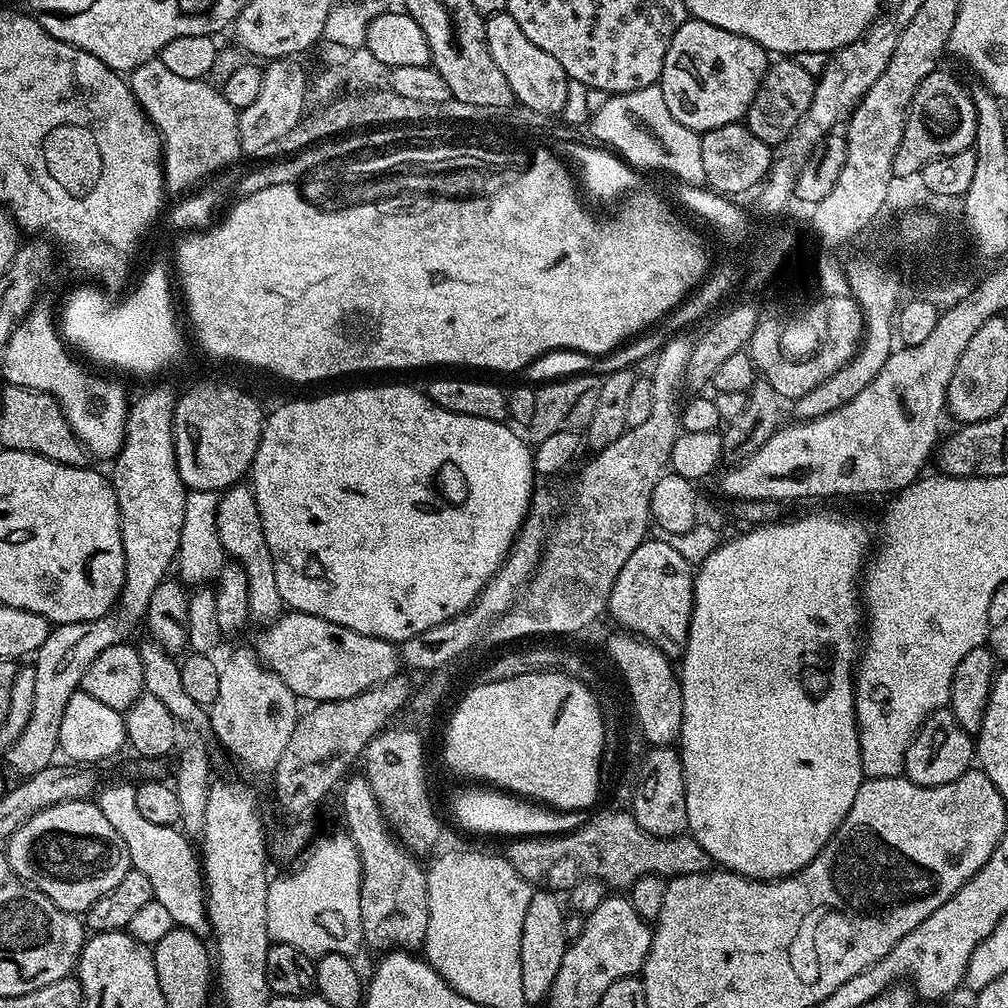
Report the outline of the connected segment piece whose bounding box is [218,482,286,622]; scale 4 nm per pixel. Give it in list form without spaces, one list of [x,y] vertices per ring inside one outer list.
[[[247,483],[233,484],[220,496],[218,530],[225,553],[243,564],[247,581],[250,582],[251,619],[271,622],[285,611],[282,594],[278,594],[278,578],[274,578],[274,562],[270,546],[266,546],[266,534],[262,530],[262,518],[258,514],[258,502]]]

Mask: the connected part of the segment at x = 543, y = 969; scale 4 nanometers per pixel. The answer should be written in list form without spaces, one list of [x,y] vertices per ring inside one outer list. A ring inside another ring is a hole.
[[[536,890],[526,906],[526,918],[522,922],[522,994],[525,1005],[543,1005],[554,986],[558,966],[566,954],[570,937],[564,929],[566,908],[555,891]],[[564,908],[565,910],[564,910]]]

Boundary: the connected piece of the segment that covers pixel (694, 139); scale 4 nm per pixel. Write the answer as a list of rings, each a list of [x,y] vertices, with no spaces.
[[[659,83],[633,92],[609,95],[602,108],[591,113],[591,139],[619,154],[636,170],[653,168],[656,172],[669,172],[677,181],[703,185],[701,133],[690,130],[670,114],[666,98]]]

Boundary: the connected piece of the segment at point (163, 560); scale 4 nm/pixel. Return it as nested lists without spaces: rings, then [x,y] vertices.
[[[160,384],[157,388],[149,390],[145,396],[140,396],[131,401],[128,417],[124,420],[124,445],[114,457],[116,464],[110,471],[112,488],[118,498],[118,510],[120,511],[120,529],[122,530],[122,550],[124,551],[124,590],[120,593],[120,599],[115,609],[103,616],[100,620],[90,622],[74,622],[73,624],[58,624],[49,631],[46,642],[42,642],[40,649],[34,653],[34,710],[30,710],[30,722],[26,724],[20,737],[12,743],[12,747],[6,753],[8,764],[17,772],[17,777],[27,778],[38,774],[43,768],[49,767],[52,760],[58,756],[60,747],[60,735],[62,734],[62,714],[66,714],[66,702],[83,685],[86,670],[90,670],[90,662],[115,644],[123,644],[129,639],[128,635],[136,628],[136,623],[143,621],[148,614],[150,597],[154,590],[173,571],[174,561],[180,543],[182,542],[182,522],[186,510],[186,498],[188,492],[185,489],[182,478],[178,474],[178,462],[174,450],[174,438],[172,437],[172,423],[176,413],[176,401],[178,392],[175,392],[168,384]]]

